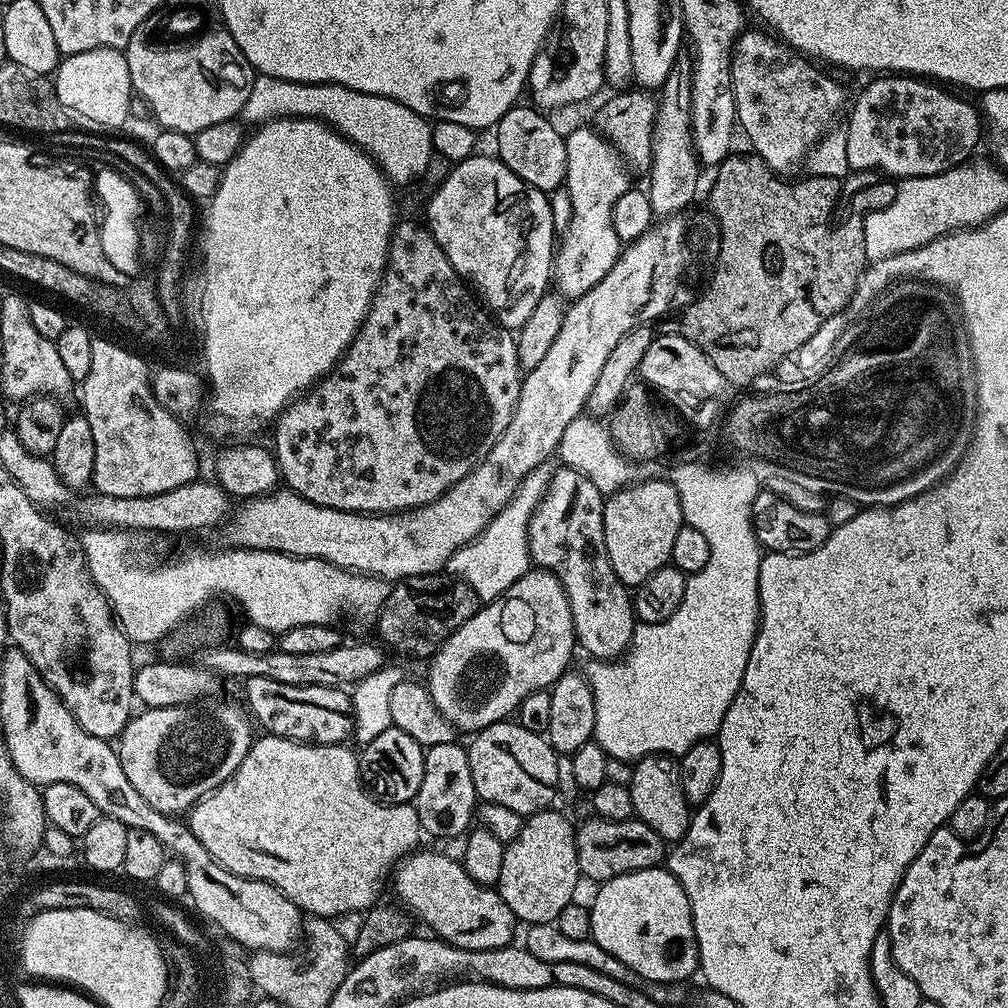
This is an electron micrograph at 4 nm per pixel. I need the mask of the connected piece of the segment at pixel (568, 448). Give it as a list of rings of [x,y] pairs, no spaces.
[[[582,414],[562,434],[562,442],[557,451],[561,463],[574,470],[578,470],[583,477],[588,477],[600,493],[605,496],[612,495],[627,488],[630,484],[639,483],[641,480],[649,480],[653,477],[653,463],[651,461],[631,461],[625,457],[614,444],[609,427],[590,414]]]

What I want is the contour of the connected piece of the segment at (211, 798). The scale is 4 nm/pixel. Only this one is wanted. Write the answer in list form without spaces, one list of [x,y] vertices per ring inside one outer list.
[[[281,736],[261,737],[253,739],[252,749],[232,777],[187,813],[192,833],[223,868],[272,884],[308,916],[337,918],[343,912],[360,914],[373,907],[396,865],[419,845],[422,829],[415,807],[386,804],[369,794],[360,778],[357,753],[344,744],[300,744]]]

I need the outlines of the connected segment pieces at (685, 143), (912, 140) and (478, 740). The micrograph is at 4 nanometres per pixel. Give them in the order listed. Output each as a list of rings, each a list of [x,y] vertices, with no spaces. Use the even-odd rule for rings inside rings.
[[[677,56],[664,87],[658,96],[656,125],[652,135],[652,167],[647,177],[646,191],[650,198],[652,215],[656,218],[679,216],[692,204],[696,187],[700,184],[702,165],[696,158],[692,145],[692,123],[690,122],[690,94],[692,93],[692,57]]]
[[[884,74],[879,78],[872,78],[868,85],[860,92],[860,97],[856,100],[856,105],[852,108],[852,117],[846,121],[848,133],[846,134],[846,162],[849,169],[855,172],[868,172],[871,168],[881,168],[883,175],[888,178],[907,178],[910,176],[933,176],[934,174],[942,174],[946,170],[956,168],[958,165],[971,161],[973,159],[976,147],[980,144],[980,136],[982,140],[982,116],[978,111],[975,103],[967,104],[964,100],[959,100],[956,96],[951,96],[947,87],[941,86],[936,82],[925,82],[920,78],[913,78],[903,74]]]
[[[507,719],[486,726],[469,740],[472,741],[467,741],[466,747],[470,758],[470,778],[474,778],[474,790],[483,803],[506,806],[525,818],[553,807],[559,786],[559,755],[541,733],[526,730],[519,722]]]

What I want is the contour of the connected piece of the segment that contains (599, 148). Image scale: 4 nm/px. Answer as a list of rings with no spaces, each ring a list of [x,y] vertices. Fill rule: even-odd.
[[[595,127],[576,128],[564,136],[566,142],[566,178],[563,187],[570,194],[570,226],[559,237],[552,262],[552,280],[557,293],[565,298],[585,296],[618,262],[622,241],[614,234],[614,202],[630,187],[630,169],[620,152],[605,140]]]

